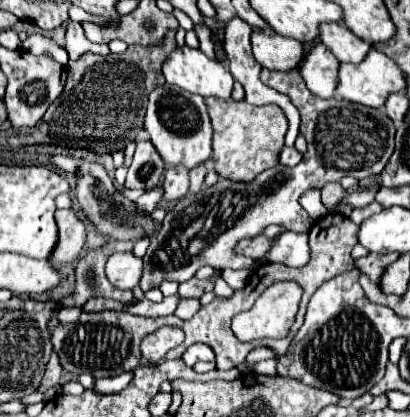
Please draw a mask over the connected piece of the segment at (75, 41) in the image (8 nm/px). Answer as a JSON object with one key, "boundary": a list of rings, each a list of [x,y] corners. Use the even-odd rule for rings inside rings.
{"boundary":[[[69,22],[67,24],[65,48],[67,48],[71,60],[77,60],[85,52],[93,52],[93,54],[99,54],[99,56],[107,56],[109,54],[109,46],[107,44],[95,44],[95,42],[89,42],[85,38],[83,28],[81,28],[79,22]]]}

